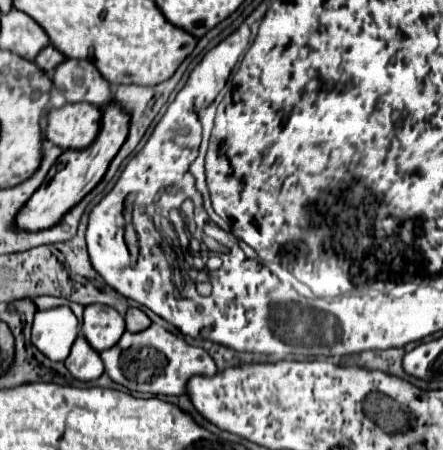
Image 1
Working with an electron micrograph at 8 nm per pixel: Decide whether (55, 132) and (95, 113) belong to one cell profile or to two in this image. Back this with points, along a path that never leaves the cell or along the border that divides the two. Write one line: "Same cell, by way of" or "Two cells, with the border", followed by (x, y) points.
Same cell, by way of (68, 130)

